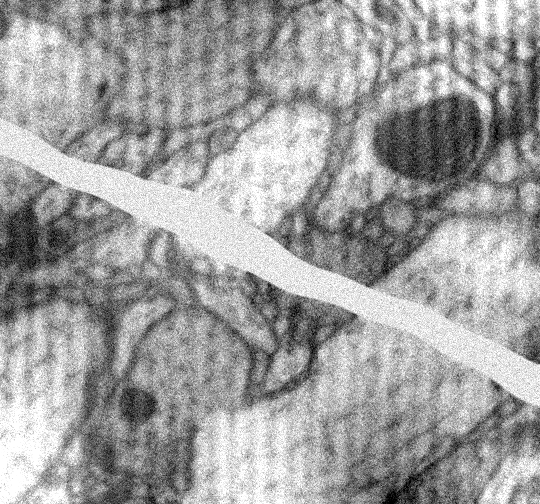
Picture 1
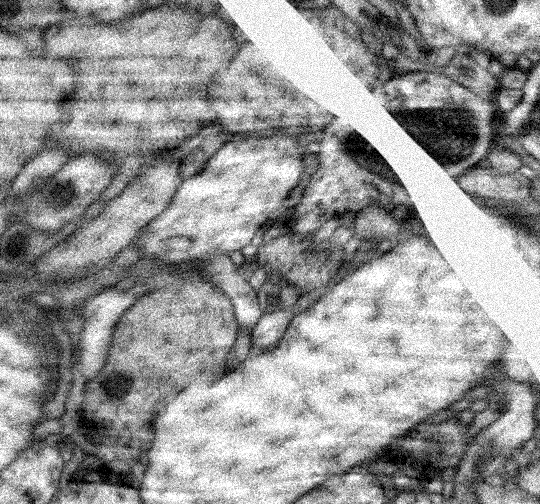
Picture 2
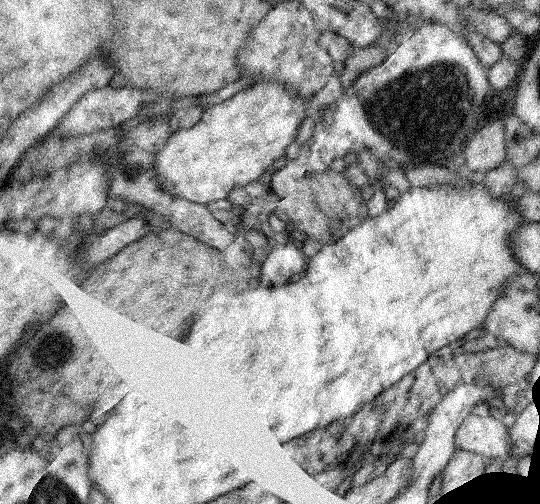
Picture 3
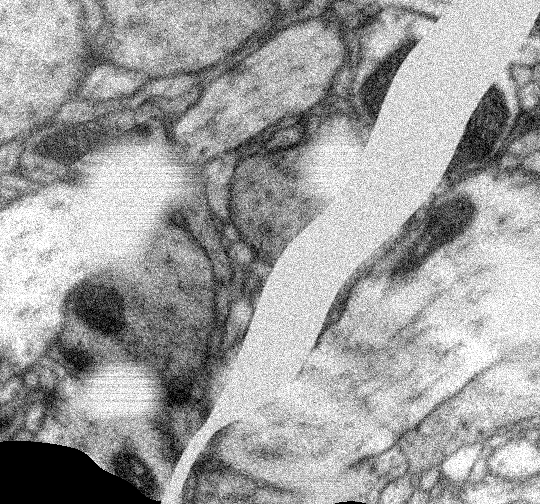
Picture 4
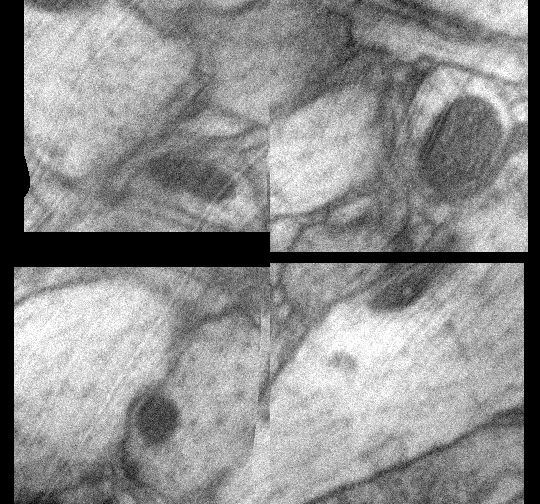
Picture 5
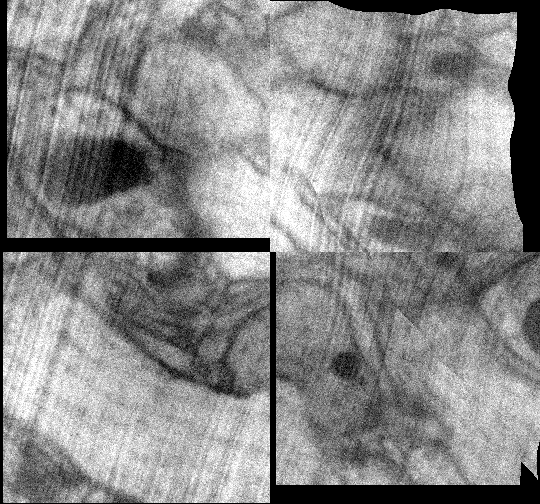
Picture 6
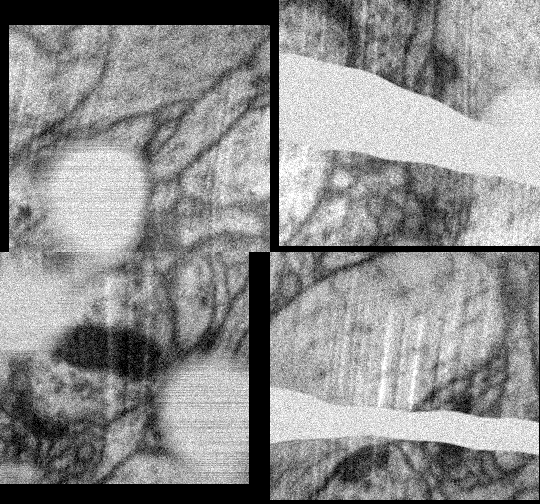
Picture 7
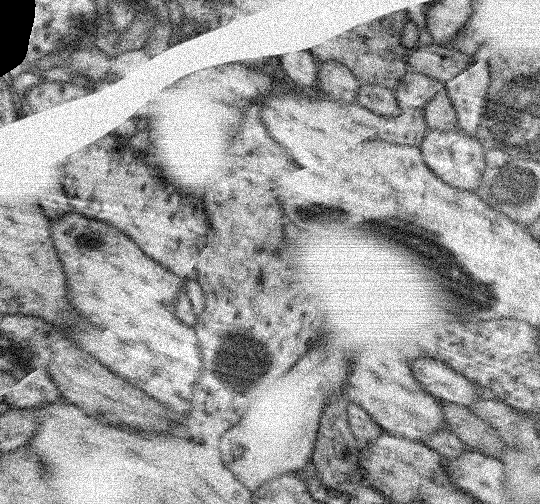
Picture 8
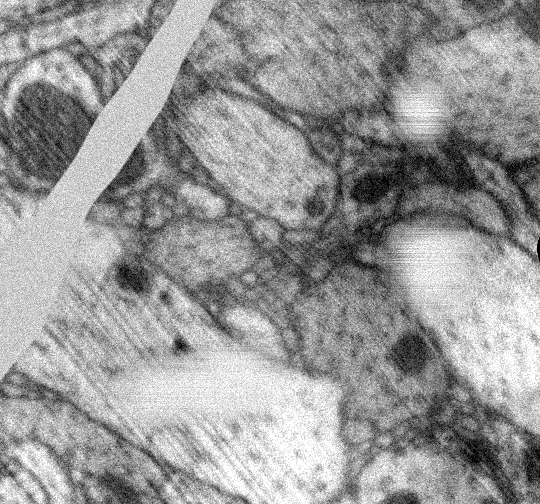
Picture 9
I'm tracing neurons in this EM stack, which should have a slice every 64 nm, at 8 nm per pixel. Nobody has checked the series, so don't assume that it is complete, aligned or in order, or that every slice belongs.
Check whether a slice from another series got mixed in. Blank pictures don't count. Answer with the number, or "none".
8

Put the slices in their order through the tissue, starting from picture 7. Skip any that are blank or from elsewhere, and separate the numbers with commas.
7, 6, 2, 1, 3, 9, 5, 4

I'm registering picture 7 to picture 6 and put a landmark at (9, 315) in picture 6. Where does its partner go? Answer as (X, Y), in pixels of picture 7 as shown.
(494, 270)

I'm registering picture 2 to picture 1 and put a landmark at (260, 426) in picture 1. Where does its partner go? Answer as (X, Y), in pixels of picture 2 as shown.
(236, 398)

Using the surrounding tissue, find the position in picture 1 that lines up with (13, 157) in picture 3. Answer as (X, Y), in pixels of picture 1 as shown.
(41, 232)

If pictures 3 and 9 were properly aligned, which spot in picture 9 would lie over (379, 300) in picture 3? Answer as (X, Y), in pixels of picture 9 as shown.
(132, 342)

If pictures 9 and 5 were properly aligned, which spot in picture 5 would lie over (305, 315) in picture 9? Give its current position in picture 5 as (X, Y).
(268, 334)

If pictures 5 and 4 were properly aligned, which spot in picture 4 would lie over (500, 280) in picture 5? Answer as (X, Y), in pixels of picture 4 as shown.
(506, 230)

